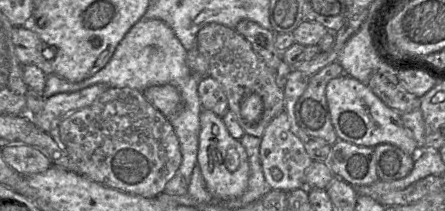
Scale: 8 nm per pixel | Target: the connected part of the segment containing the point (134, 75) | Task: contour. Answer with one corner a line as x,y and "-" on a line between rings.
142,18
135,23
117,45
109,62
93,76
81,82
69,82
55,75
47,75
43,92
44,98
60,93
73,93
95,84
105,84
109,88
133,88
144,91
154,85
171,84
175,86
183,100
183,109
174,117
166,117
178,138
182,162
175,175
165,185
164,192
170,195
186,195
194,167
197,165
197,153
200,133
201,101
198,95
200,80
189,69
186,62
187,50
176,37
173,30
160,19

